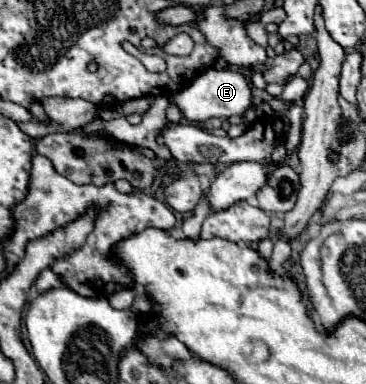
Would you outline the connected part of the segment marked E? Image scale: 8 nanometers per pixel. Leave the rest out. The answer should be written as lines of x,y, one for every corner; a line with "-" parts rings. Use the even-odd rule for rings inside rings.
205,70
201,72
201,76
197,76
187,88
183,88
181,92
169,96
169,102
175,104
183,118
195,124
201,124
209,118
231,118
231,116
239,116
243,114
249,104
251,104
253,96
251,96
251,84
239,74
239,72
231,72
231,70

